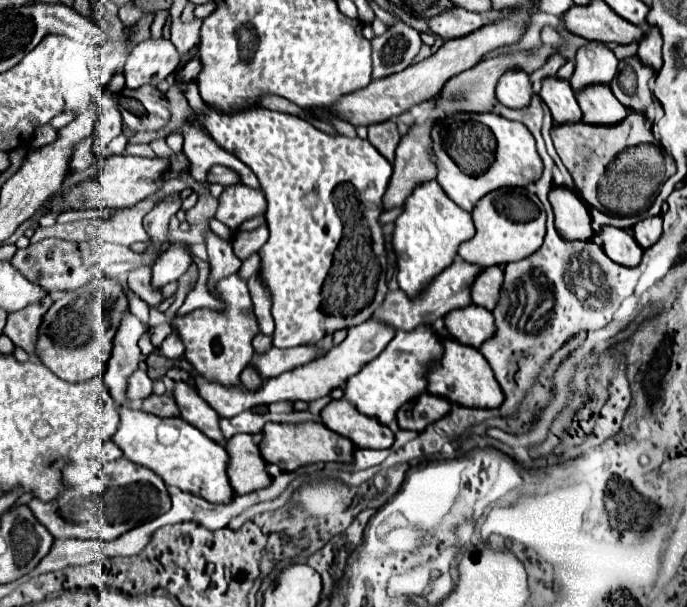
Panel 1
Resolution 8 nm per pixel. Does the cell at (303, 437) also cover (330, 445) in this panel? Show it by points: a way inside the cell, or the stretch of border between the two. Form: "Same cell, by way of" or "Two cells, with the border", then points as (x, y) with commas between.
Same cell, by way of (315, 445)

